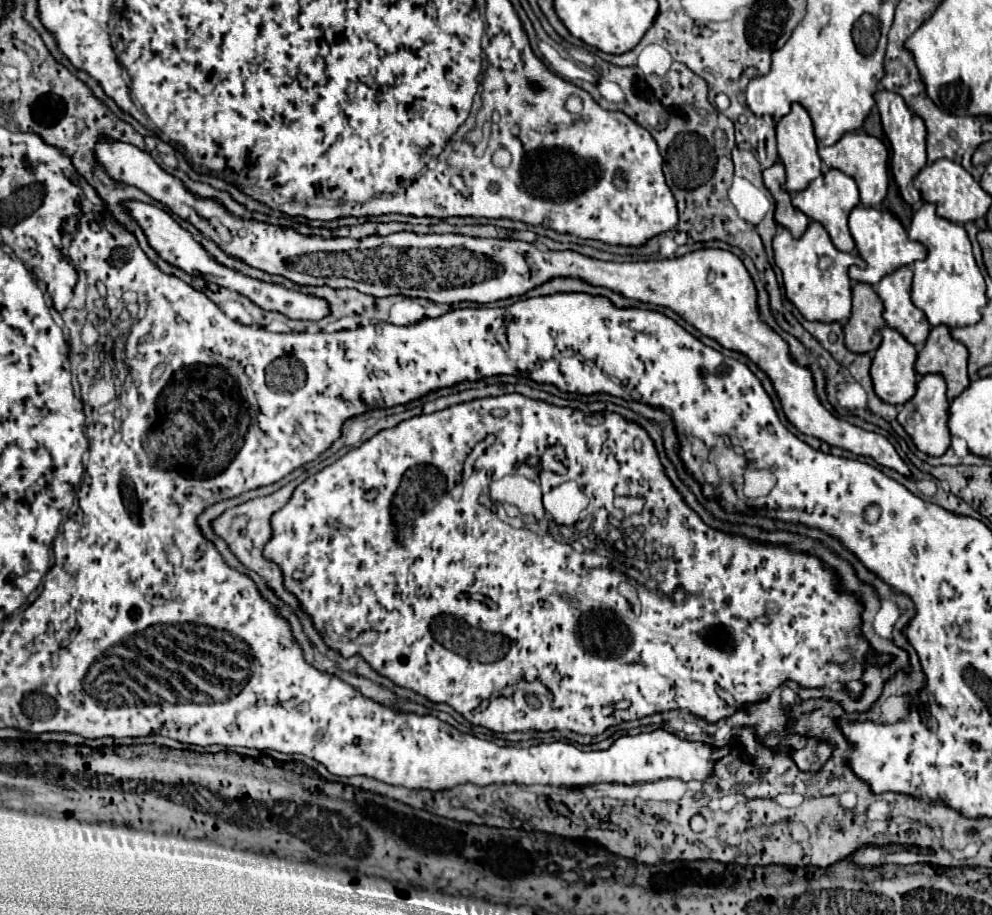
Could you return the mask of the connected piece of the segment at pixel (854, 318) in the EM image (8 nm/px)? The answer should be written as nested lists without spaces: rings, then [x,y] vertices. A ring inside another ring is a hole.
[[[867,283],[853,285],[853,313],[843,327],[845,345],[855,353],[869,353],[881,345],[881,329],[885,327],[883,303]]]

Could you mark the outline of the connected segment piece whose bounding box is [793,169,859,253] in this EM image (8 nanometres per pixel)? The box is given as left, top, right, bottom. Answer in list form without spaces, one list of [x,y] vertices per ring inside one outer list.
[[[837,169],[825,171],[825,173],[819,175],[807,189],[795,193],[793,205],[795,205],[799,211],[803,211],[809,219],[821,223],[821,225],[827,229],[827,233],[829,233],[833,245],[835,245],[839,251],[853,253],[855,241],[853,241],[853,237],[851,237],[851,233],[849,233],[847,219],[849,219],[849,213],[859,205],[859,191],[857,191],[855,181],[853,181],[849,175],[845,175],[845,173],[837,171]]]

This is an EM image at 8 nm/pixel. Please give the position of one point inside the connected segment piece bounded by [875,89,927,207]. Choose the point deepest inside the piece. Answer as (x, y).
(905, 132)

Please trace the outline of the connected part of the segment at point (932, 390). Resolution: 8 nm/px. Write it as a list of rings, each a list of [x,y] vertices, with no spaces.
[[[923,375],[917,381],[917,391],[915,395],[903,405],[903,409],[897,415],[897,421],[903,425],[903,429],[911,435],[913,443],[917,445],[919,451],[927,453],[927,455],[943,455],[949,449],[949,427],[947,427],[947,419],[949,419],[949,399],[945,395],[947,387],[943,377],[939,375]]]

